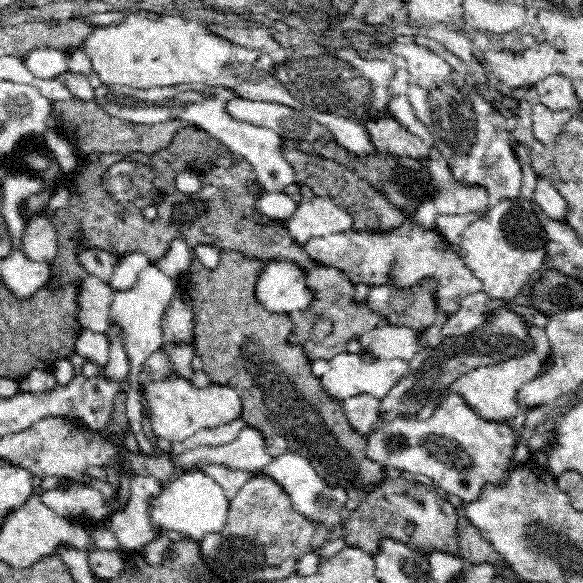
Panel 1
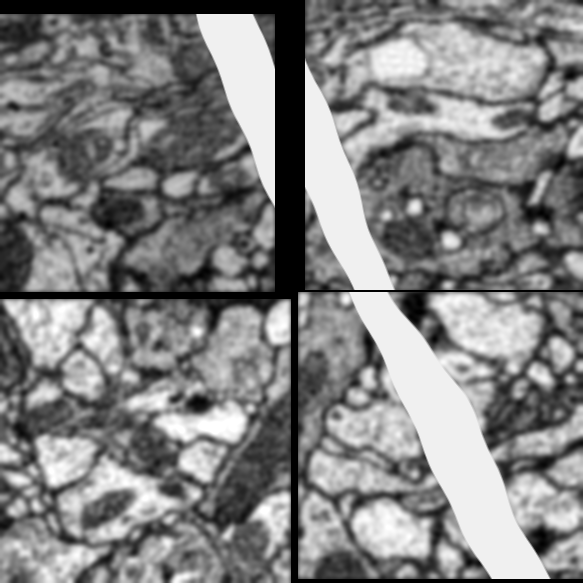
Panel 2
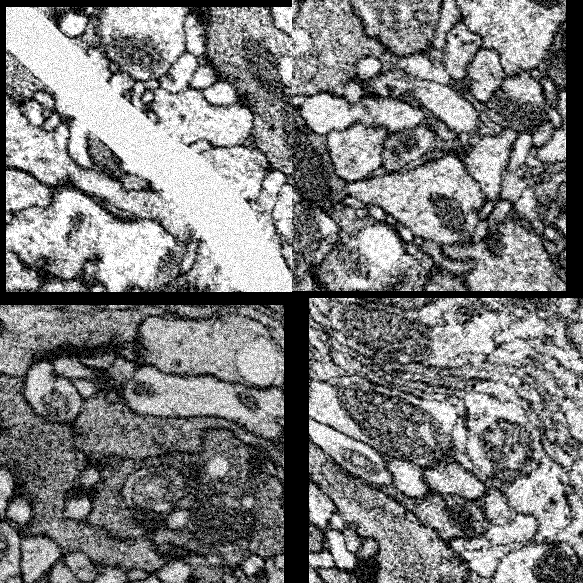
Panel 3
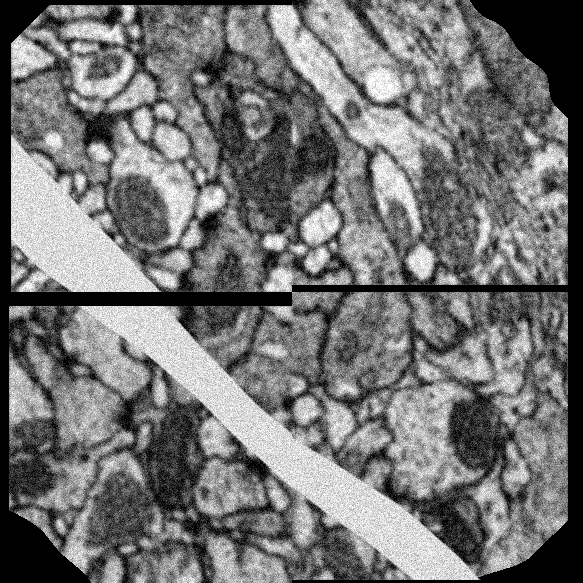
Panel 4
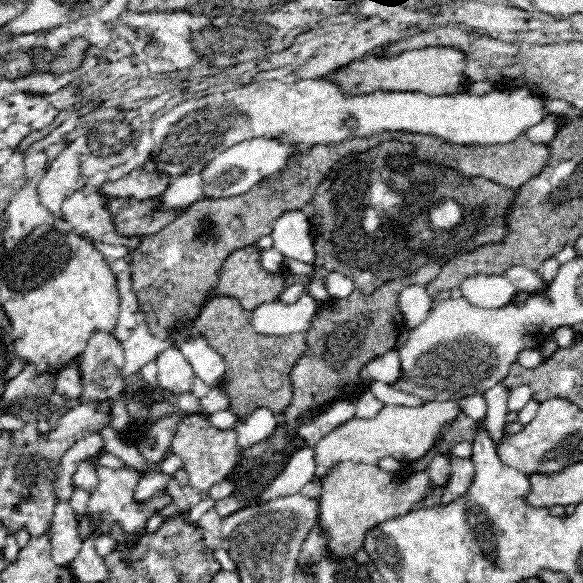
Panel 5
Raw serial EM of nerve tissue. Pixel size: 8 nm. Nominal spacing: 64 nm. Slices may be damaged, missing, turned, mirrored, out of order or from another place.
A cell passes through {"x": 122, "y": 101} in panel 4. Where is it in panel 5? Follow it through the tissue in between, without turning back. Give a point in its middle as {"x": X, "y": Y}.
{"x": 547, "y": 272}

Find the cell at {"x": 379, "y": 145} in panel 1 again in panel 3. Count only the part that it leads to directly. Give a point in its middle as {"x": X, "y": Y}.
{"x": 446, "y": 478}

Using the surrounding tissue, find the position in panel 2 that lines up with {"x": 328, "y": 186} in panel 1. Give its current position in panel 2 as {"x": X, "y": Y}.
{"x": 222, "y": 230}

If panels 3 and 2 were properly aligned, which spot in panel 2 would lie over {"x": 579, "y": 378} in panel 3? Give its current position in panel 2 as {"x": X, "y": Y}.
{"x": 35, "y": 92}

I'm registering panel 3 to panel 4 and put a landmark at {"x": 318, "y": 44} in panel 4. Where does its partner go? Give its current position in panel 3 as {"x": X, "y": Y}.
{"x": 187, "y": 373}

